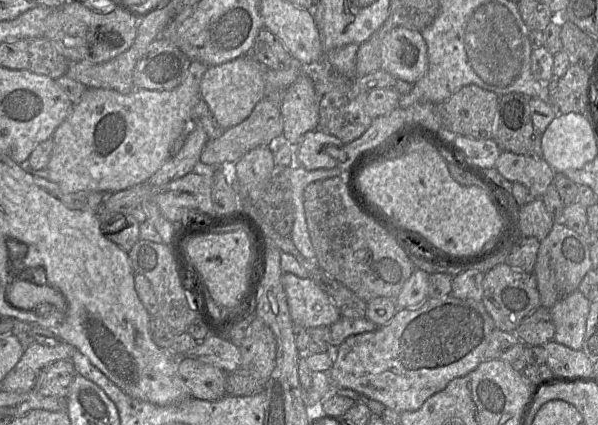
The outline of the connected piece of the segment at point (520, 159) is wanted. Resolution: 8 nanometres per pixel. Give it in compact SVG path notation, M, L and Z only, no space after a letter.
M502 151L495 169L507 180L526 185L536 197L542 197L553 183L556 172L542 157Z

